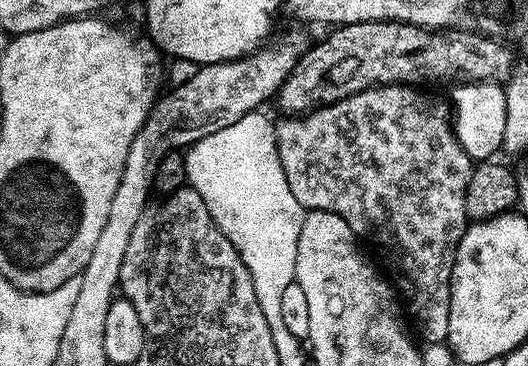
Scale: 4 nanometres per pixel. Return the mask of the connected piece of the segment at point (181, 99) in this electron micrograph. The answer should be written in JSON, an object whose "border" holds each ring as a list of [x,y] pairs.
{"border":[[[292,31],[277,43],[271,43],[245,54],[242,59],[197,66],[187,78],[175,84],[173,91],[165,95],[163,92],[157,98],[148,120],[140,126],[130,145],[130,153],[126,153],[122,181],[114,193],[114,201],[110,201],[113,213],[143,213],[149,210],[148,194],[152,191],[152,182],[171,151],[187,149],[202,137],[218,133],[218,129],[226,129],[226,125],[234,125],[234,121],[242,121],[246,113],[261,110],[267,99],[277,98],[281,85],[288,80],[296,63],[309,49],[310,40],[302,32]]]}

